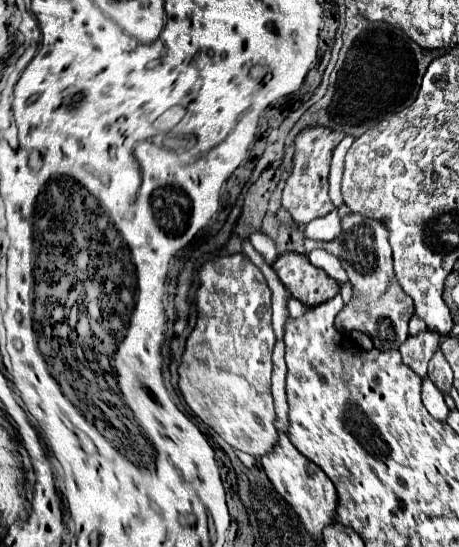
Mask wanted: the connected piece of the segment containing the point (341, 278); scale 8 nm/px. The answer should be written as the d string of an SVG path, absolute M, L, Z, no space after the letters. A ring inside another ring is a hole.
M312 250L312 252L308 254L308 260L310 260L316 268L324 270L324 272L326 272L330 278L334 278L338 284L348 282L348 276L346 276L344 268L342 268L342 264L338 262L338 258L336 258L334 254L330 254L330 252L326 252L326 250Z

